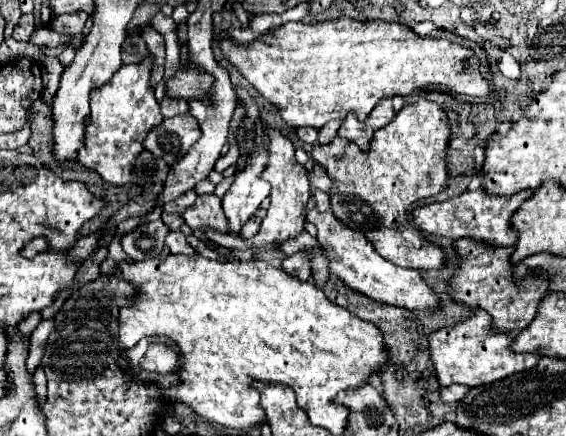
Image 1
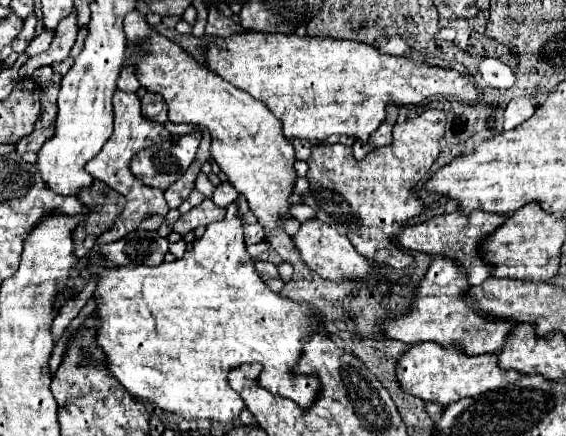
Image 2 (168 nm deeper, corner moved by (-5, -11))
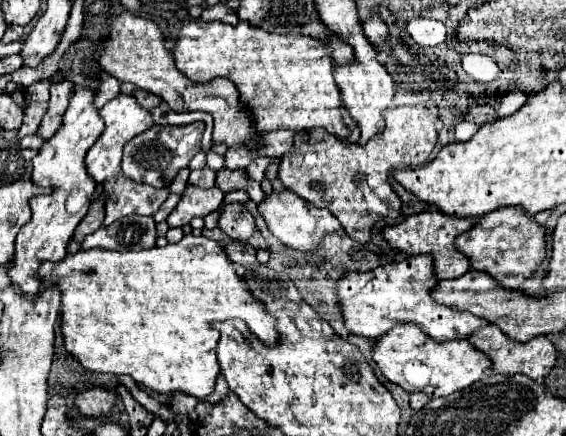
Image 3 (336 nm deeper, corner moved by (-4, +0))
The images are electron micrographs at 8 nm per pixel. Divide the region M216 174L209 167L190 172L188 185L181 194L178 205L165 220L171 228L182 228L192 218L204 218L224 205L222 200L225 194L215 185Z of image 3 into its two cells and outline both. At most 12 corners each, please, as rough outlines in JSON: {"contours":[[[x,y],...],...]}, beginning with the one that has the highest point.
{"contours":[[[209,167],[190,172],[188,185],[215,186],[217,172]],[[187,185],[165,221],[182,228],[192,218],[204,218],[222,207],[216,185],[207,189]]]}

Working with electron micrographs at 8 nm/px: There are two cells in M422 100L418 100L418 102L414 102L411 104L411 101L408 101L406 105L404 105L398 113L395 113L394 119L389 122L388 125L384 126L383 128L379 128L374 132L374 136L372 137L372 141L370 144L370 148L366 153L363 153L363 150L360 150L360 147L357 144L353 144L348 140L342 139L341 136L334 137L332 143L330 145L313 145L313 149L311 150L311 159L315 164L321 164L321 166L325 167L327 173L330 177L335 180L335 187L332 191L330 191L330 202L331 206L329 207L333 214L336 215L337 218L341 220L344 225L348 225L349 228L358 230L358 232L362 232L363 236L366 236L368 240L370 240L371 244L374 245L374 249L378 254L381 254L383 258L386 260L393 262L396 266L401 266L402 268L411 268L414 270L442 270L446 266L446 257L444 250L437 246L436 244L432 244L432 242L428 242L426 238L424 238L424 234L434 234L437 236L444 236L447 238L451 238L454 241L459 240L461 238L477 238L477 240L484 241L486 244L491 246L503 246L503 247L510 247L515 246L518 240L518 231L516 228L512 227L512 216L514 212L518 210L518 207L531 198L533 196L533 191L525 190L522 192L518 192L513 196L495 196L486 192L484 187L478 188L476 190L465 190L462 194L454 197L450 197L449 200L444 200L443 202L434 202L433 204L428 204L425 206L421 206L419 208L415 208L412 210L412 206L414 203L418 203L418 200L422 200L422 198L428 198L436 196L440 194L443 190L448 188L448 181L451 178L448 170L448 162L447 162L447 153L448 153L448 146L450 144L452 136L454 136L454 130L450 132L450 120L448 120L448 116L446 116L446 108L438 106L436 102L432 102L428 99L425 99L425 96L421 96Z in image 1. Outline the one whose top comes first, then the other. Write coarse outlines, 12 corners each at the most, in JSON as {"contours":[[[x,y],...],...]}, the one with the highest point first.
{"contours":[[[408,101],[366,153],[310,157],[329,208],[396,266],[442,270],[410,211],[448,188],[446,108]],[[484,187],[410,211],[423,233],[515,246],[512,216],[533,196]]]}

